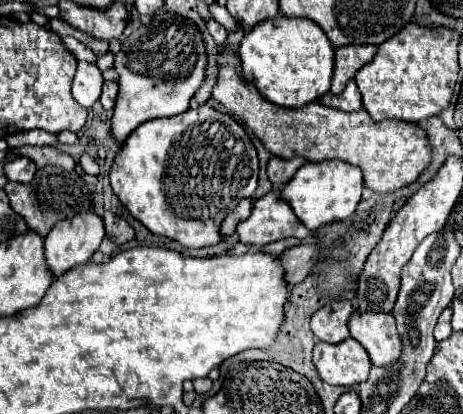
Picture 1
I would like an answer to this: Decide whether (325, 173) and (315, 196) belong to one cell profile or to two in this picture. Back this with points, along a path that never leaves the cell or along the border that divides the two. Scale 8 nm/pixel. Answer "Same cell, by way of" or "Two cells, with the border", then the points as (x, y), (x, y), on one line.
Same cell, by way of (321, 185)

